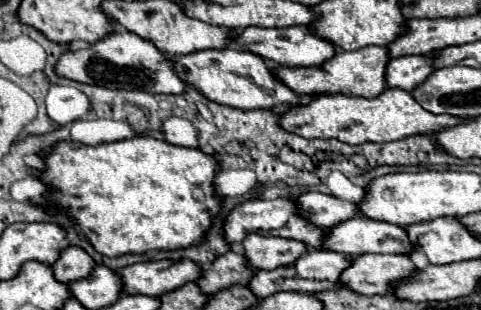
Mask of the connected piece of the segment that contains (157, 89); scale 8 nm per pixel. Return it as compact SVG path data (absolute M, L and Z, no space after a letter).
M126 29L112 33L112 37L104 37L104 41L96 41L88 49L64 53L56 65L56 73L72 81L102 85L108 89L140 89L148 93L184 93L188 87L186 81L182 81L176 75L172 59L168 59L152 41L146 41Z

